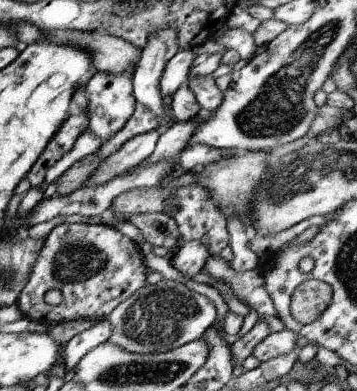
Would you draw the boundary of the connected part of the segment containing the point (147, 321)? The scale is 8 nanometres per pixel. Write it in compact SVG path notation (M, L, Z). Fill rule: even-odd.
M163 278L130 294L108 314L106 320L112 330L107 341L120 346L120 349L132 353L167 352L201 339L206 328L215 320L215 306L205 295Z

